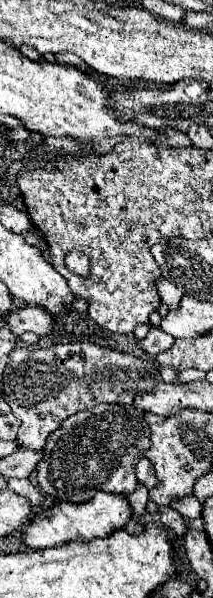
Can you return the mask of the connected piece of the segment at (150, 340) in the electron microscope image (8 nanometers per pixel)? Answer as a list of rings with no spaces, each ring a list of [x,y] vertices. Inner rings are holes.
[[[152,326],[150,332],[148,332],[148,336],[146,336],[144,340],[140,340],[138,346],[142,348],[144,354],[148,354],[148,356],[156,356],[156,354],[168,350],[168,348],[172,346],[172,342],[174,342],[172,336],[168,336],[166,332],[160,332],[158,328]]]

